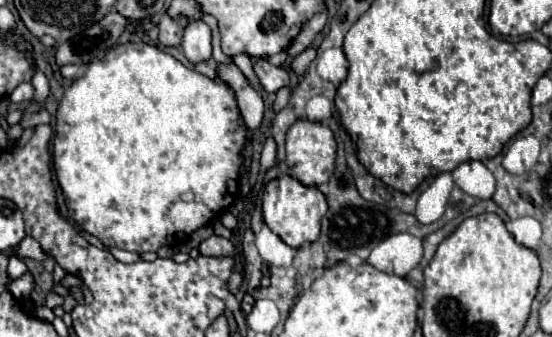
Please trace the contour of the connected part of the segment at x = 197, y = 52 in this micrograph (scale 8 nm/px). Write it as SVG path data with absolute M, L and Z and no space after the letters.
M190 21L184 27L182 51L192 63L202 63L212 57L210 45L210 27L204 21Z

